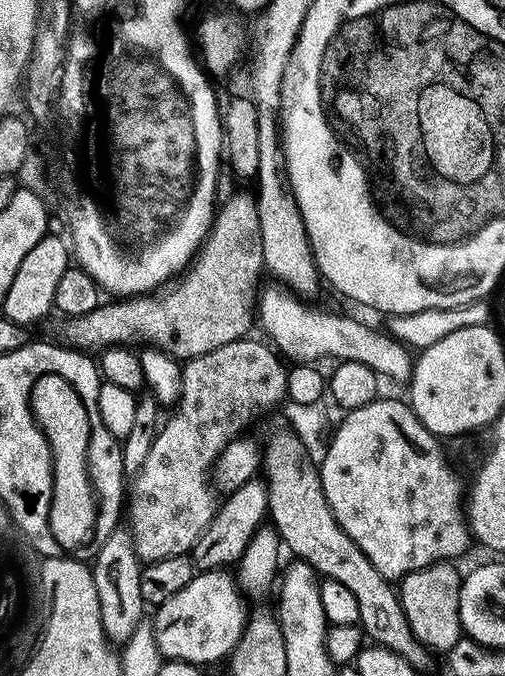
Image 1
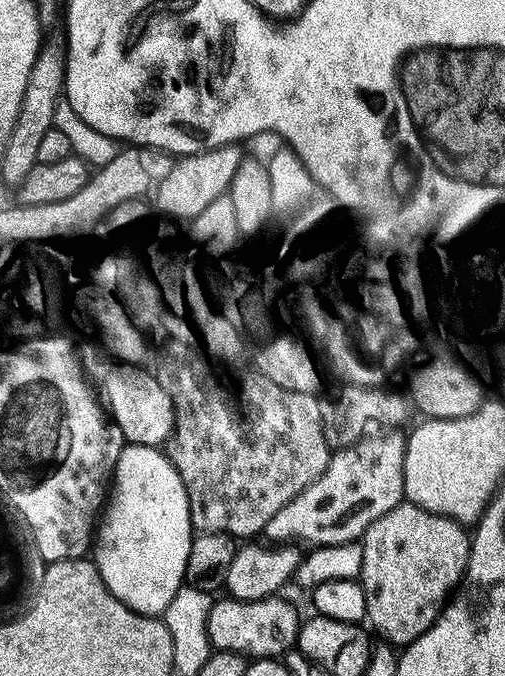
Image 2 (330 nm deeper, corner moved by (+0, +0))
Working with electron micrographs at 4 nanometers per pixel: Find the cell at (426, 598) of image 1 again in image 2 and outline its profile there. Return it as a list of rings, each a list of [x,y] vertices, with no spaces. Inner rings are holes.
[[[407,502],[382,514],[382,518],[378,518],[378,522],[371,524],[363,534],[362,570],[358,577],[366,594],[366,620],[371,631],[377,637],[380,635],[381,641],[393,646],[413,644],[418,637],[426,634],[426,630],[430,630],[430,626],[436,623],[450,597],[463,581],[471,553],[469,529],[448,516],[427,512],[418,505]]]

